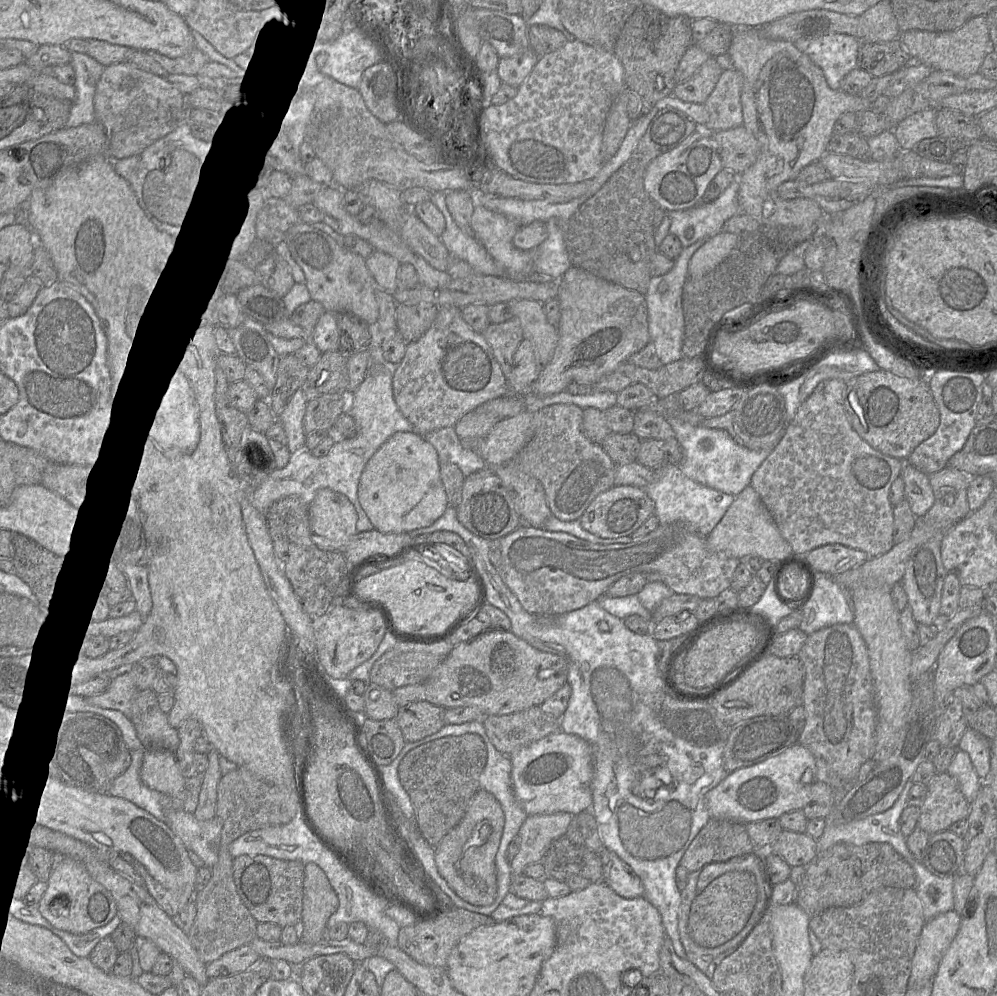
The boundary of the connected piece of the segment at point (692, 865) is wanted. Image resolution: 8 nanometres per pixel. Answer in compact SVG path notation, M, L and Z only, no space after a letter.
M710 819L686 849L680 865L693 872L710 863L726 862L747 854L759 855L746 826L723 819Z

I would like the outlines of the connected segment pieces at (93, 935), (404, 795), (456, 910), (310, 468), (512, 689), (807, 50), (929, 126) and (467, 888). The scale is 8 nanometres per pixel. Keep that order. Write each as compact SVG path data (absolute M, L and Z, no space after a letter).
M115 915L106 925L95 928L85 934L72 934L55 928L52 931L63 940L76 956L88 957L96 944L104 937L110 936L121 923L119 915Z
M406 742L403 749L399 753L399 755L395 758L395 760L387 766L382 766L381 769L383 772L386 788L390 793L391 798L394 799L402 814L408 820L413 820L416 830L419 832L421 837L423 837L416 822L414 807L410 799L410 796L402 786L399 779L399 766L404 757L410 751L411 751L410 742Z
M451 907L434 920L416 921L414 925L400 928L397 947L419 964L446 968L451 952L466 935L478 927L497 923L499 922L491 916L470 912L459 907Z
M370 363L369 372L363 382L351 395L347 397L347 410L345 412L348 412L354 419L354 436L334 443L329 453L323 457L314 456L311 451L306 448L299 453L291 454L290 460L284 468L275 469L255 489L249 490L250 500L254 507L263 515L266 515L274 502L290 495L296 495L306 504L310 505L319 490L329 488L347 496L355 506L358 513L358 532L365 532L374 529L374 525L361 506L358 498L358 487L361 474L369 459L392 435L397 432L414 431L413 425L404 417L395 401L392 380L393 369L391 367L372 367Z
M492 630L455 645L424 682L402 686L392 692L399 707L419 701L428 701L443 708L475 706L485 717L506 715L540 706L567 682L567 676L568 662L563 656L538 650L511 631Z
M837 33L815 39L799 39L794 45L822 69L828 86L839 90L842 79L858 67L861 43L856 37Z
M926 109L914 113L893 128L901 150L911 150L919 141L938 135L937 110Z
M479 789L472 797L461 821L435 847L435 863L440 876L464 901L475 906L491 905L497 895L495 857L505 816L493 794Z

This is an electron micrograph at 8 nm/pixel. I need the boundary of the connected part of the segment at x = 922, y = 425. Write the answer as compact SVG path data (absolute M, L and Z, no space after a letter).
M882 369L867 372L846 382L843 404L859 436L874 449L898 459L907 459L939 426L939 409L927 377L906 378Z

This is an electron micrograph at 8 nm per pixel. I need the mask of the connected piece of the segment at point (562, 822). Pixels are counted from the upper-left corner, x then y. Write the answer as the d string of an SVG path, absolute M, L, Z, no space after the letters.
M563 811L528 815L518 832L521 845L510 863L512 876L522 875L526 866L541 862L553 841L566 832L572 817Z

